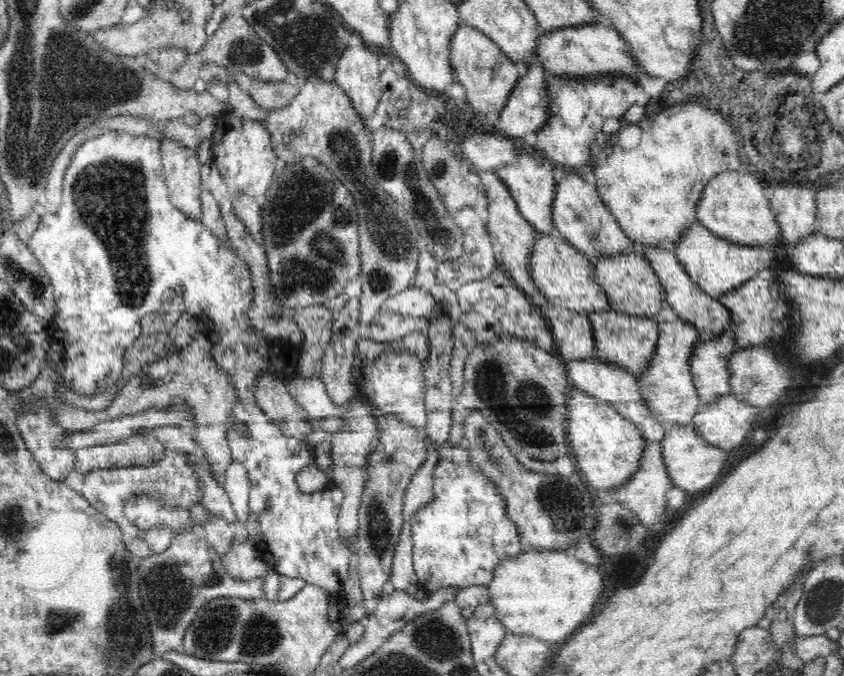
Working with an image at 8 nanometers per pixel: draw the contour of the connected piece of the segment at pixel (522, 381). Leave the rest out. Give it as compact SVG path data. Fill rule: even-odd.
M494 338L494 340L490 340L488 344L477 344L475 346L474 350L470 352L468 358L466 358L464 370L465 388L460 392L460 396L453 398L453 400L456 401L453 402L452 407L454 410L469 410L467 418L464 420L464 424L462 424L465 438L465 443L463 443L463 445L466 444L466 450L470 453L468 461L470 461L470 465L472 465L476 471L484 473L484 475L490 477L490 479L498 485L498 491L500 491L500 495L502 495L502 498L506 501L506 514L508 519L514 522L516 527L518 527L520 541L522 540L522 548L524 548L524 550L528 550L528 548L532 548L532 550L569 550L570 546L576 544L578 540L582 540L582 538L590 539L594 527L597 526L597 514L600 512L600 508L596 506L598 503L595 502L596 499L594 499L594 496L588 492L588 488L590 487L582 482L581 473L577 470L574 476L562 477L562 475L556 473L542 474L541 472L530 472L522 466L522 463L519 462L518 459L516 459L516 455L522 454L522 452L526 452L526 454L534 460L544 460L544 462L554 462L556 458L571 456L572 447L570 447L566 434L568 421L566 398L568 398L568 392L570 392L572 385L569 383L565 362L556 354L544 351L534 342L524 341L518 338Z

